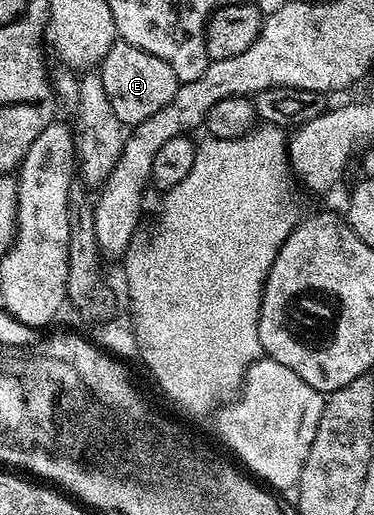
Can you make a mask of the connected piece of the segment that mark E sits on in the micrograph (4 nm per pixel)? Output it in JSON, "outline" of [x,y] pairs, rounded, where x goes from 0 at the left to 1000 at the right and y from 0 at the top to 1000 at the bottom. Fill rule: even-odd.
{"outline":[[[321,76],[305,83],[297,99],[286,99],[265,140],[275,171],[286,177],[286,192],[297,192],[307,223],[318,223],[326,243],[337,247],[366,245],[433,214],[468,190],[479,167],[468,138],[457,138],[457,130],[436,122],[436,115]]]}

